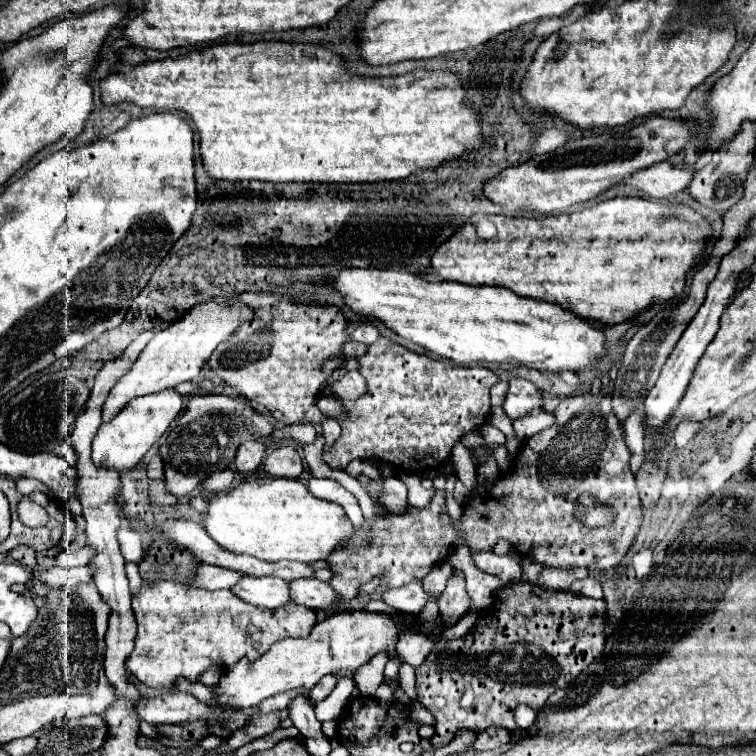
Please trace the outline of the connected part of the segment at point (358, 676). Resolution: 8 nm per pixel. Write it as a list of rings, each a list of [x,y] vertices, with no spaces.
[[[380,652],[355,671],[353,677],[362,696],[374,696],[377,688],[383,682],[387,662],[388,656]]]

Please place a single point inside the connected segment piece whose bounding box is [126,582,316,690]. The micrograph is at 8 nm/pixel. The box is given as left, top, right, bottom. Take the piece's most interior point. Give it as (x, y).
(181, 631)

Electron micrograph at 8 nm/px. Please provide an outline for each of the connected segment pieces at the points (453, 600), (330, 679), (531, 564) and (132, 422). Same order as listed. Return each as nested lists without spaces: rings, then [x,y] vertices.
[[[458,572],[456,578],[448,582],[446,590],[440,596],[438,608],[440,608],[440,616],[442,616],[442,622],[446,628],[454,626],[458,622],[458,618],[470,608],[470,598],[464,588],[462,572]]]
[[[328,674],[328,676],[324,676],[324,680],[320,680],[320,684],[316,684],[316,688],[310,690],[310,696],[316,702],[320,702],[322,698],[326,698],[332,692],[334,686],[336,686],[336,674]]]
[[[524,557],[522,559],[522,578],[524,582],[530,582],[535,584],[538,581],[539,575],[543,569],[547,566],[541,564],[540,562]]]
[[[166,388],[164,392],[154,392],[140,396],[124,406],[120,416],[114,416],[108,422],[102,422],[94,440],[92,440],[92,460],[102,466],[112,466],[118,470],[132,468],[148,452],[148,448],[168,430],[172,420],[182,412],[182,394],[176,388]]]

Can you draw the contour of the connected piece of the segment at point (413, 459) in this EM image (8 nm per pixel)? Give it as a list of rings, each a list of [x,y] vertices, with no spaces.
[[[380,336],[368,348],[368,352],[358,358],[358,362],[360,374],[368,382],[368,394],[356,402],[340,400],[340,404],[348,410],[350,418],[346,422],[340,422],[342,434],[332,446],[332,450],[324,454],[326,464],[330,464],[332,468],[344,468],[348,462],[366,456],[394,466],[410,466],[414,470],[418,470],[422,464],[426,470],[436,468],[446,462],[452,446],[466,432],[482,426],[482,422],[486,422],[490,414],[490,388],[498,382],[498,376],[488,368],[458,368],[452,362],[434,362],[428,356],[416,354],[384,336]]]

